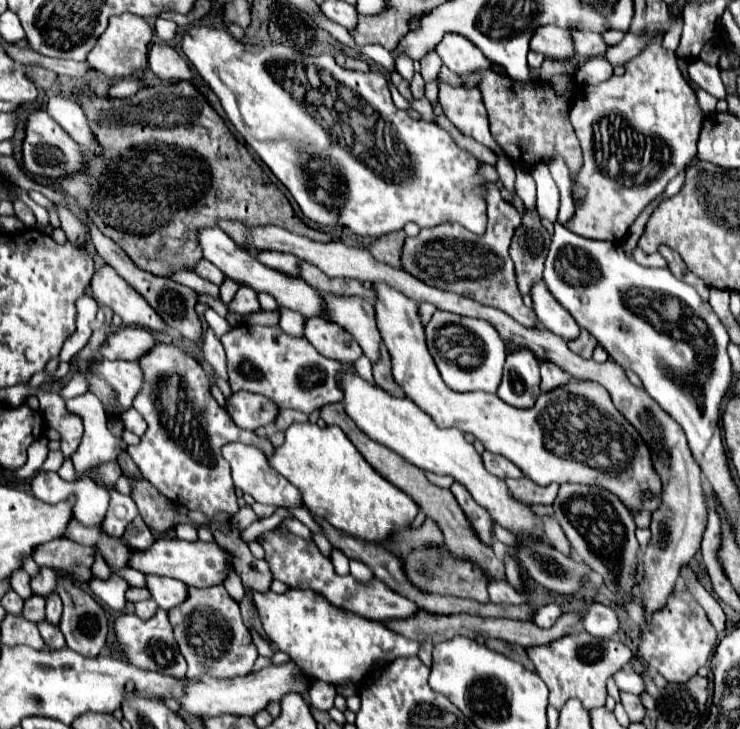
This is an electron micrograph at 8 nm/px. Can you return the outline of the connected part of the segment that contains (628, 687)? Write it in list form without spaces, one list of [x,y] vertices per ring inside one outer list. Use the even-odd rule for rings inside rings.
[[[618,671],[614,675],[614,681],[616,681],[620,691],[630,691],[630,693],[636,693],[636,695],[646,691],[646,685],[644,685],[642,677],[634,671]]]

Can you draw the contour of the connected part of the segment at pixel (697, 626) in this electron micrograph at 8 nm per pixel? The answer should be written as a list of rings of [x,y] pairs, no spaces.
[[[670,597],[666,607],[660,609],[658,613],[652,615],[650,625],[644,629],[642,633],[642,641],[640,641],[640,655],[644,659],[644,663],[658,671],[666,681],[670,683],[686,683],[690,677],[694,677],[698,673],[700,667],[704,667],[716,647],[718,641],[718,633],[712,627],[712,623],[708,621],[704,609],[690,599],[682,601],[678,597]]]

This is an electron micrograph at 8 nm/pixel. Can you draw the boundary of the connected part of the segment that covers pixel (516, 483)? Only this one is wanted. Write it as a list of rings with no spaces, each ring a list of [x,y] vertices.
[[[528,477],[506,479],[506,483],[516,499],[530,503],[530,505],[552,505],[558,495],[558,489],[560,489],[560,485],[556,485],[556,483],[540,487],[534,481],[530,481]]]

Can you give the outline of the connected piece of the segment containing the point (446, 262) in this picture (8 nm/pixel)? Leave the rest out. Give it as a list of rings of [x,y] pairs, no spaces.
[[[488,183],[486,201],[488,201],[488,229],[484,235],[472,235],[458,223],[444,223],[432,229],[422,229],[418,237],[414,239],[408,237],[404,243],[402,251],[404,269],[416,279],[422,279],[422,283],[438,287],[442,291],[468,295],[478,303],[496,307],[508,313],[518,323],[522,323],[524,327],[540,327],[534,311],[530,311],[522,303],[520,291],[516,287],[514,263],[508,255],[510,239],[516,227],[520,225],[522,217],[512,205],[508,205],[500,197],[500,191],[494,183]]]

